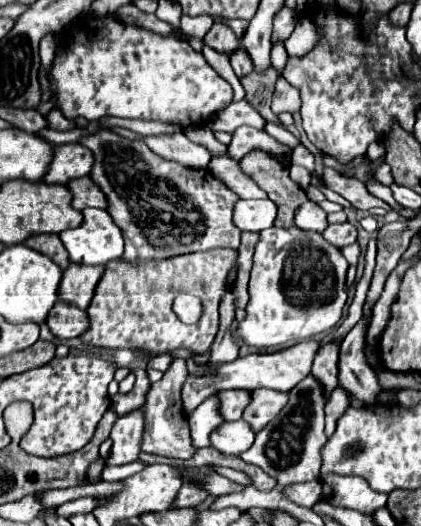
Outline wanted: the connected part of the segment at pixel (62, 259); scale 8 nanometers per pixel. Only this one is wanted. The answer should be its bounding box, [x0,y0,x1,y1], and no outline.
[24,235,70,271]

